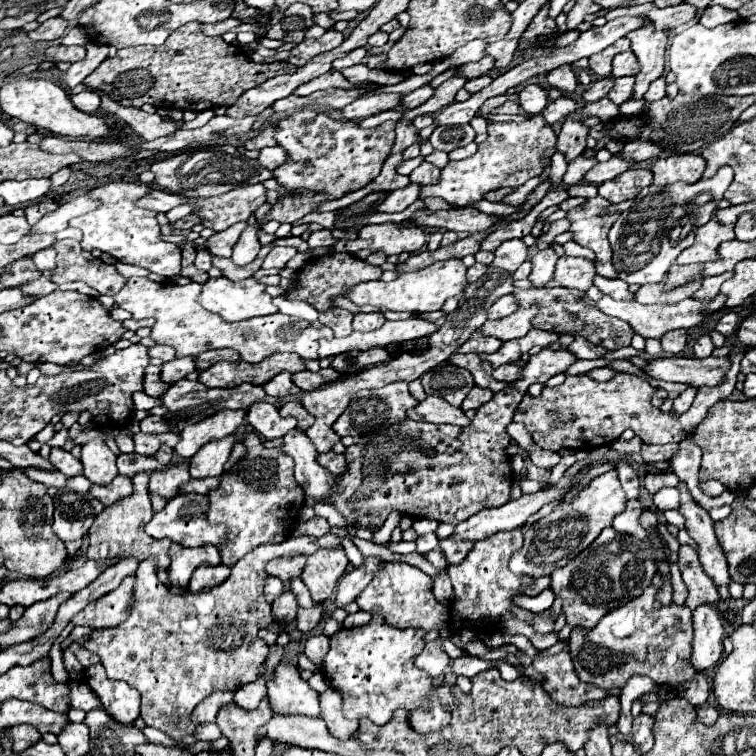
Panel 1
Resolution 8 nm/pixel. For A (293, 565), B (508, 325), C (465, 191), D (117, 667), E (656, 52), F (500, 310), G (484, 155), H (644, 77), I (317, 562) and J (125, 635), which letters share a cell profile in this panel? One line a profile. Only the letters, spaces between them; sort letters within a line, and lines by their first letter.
A
B
C G
D J
E H
F
I

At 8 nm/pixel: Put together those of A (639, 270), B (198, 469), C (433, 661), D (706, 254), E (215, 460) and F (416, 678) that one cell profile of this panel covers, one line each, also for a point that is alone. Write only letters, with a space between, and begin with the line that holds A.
A
B E
C
D
F

